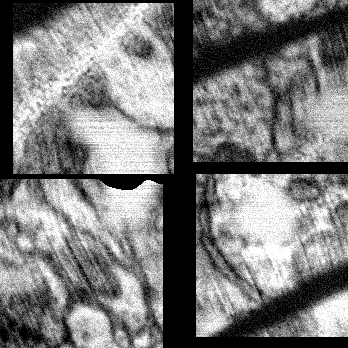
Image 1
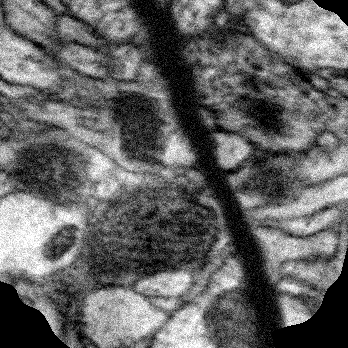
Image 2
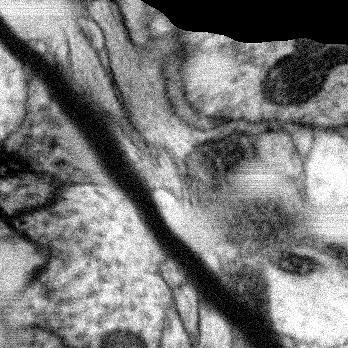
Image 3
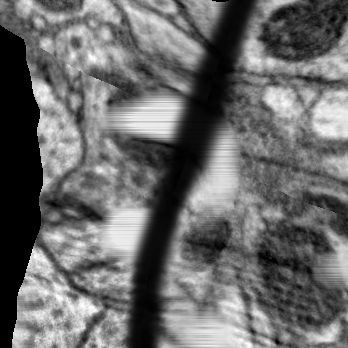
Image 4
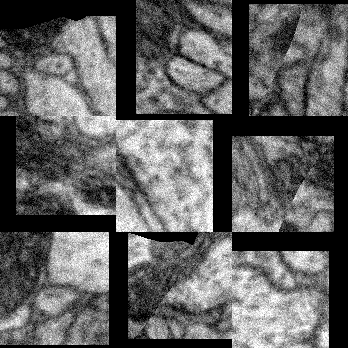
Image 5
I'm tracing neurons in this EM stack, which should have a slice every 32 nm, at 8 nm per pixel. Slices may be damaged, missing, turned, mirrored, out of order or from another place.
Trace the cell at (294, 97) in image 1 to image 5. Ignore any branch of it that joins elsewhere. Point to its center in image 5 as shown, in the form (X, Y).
(293, 78)

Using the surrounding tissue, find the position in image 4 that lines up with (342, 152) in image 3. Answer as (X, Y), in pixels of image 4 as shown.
(347, 100)

